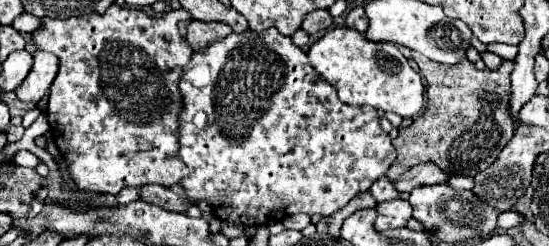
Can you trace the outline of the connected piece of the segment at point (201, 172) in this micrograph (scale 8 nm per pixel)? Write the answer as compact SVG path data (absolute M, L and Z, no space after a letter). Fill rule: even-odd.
M248 30L244 34L230 34L228 38L224 38L220 42L212 42L212 46L208 46L208 50L194 52L192 60L188 62L188 66L184 68L184 74L180 78L180 92L184 94L184 112L180 114L182 120L180 120L180 134L178 134L178 140L180 140L178 156L192 170L192 174L188 178L184 178L182 186L186 188L188 198L192 198L192 200L206 198L214 206L216 216L230 224L260 226L260 224L268 224L272 220L282 220L284 216L298 214L298 212L304 212L308 216L312 216L312 214L330 216L336 210L344 208L356 194L366 192L374 180L378 180L380 176L386 174L386 170L392 166L392 162L396 158L392 140L380 128L376 110L372 106L352 108L352 106L340 102L336 88L332 84L328 84L322 76L318 76L316 70L310 66L308 56L298 46L294 46L294 42L288 36L282 36L278 30L266 30L266 32ZM200 110L204 110L208 114L208 126L204 130L198 130L192 124L192 116Z

